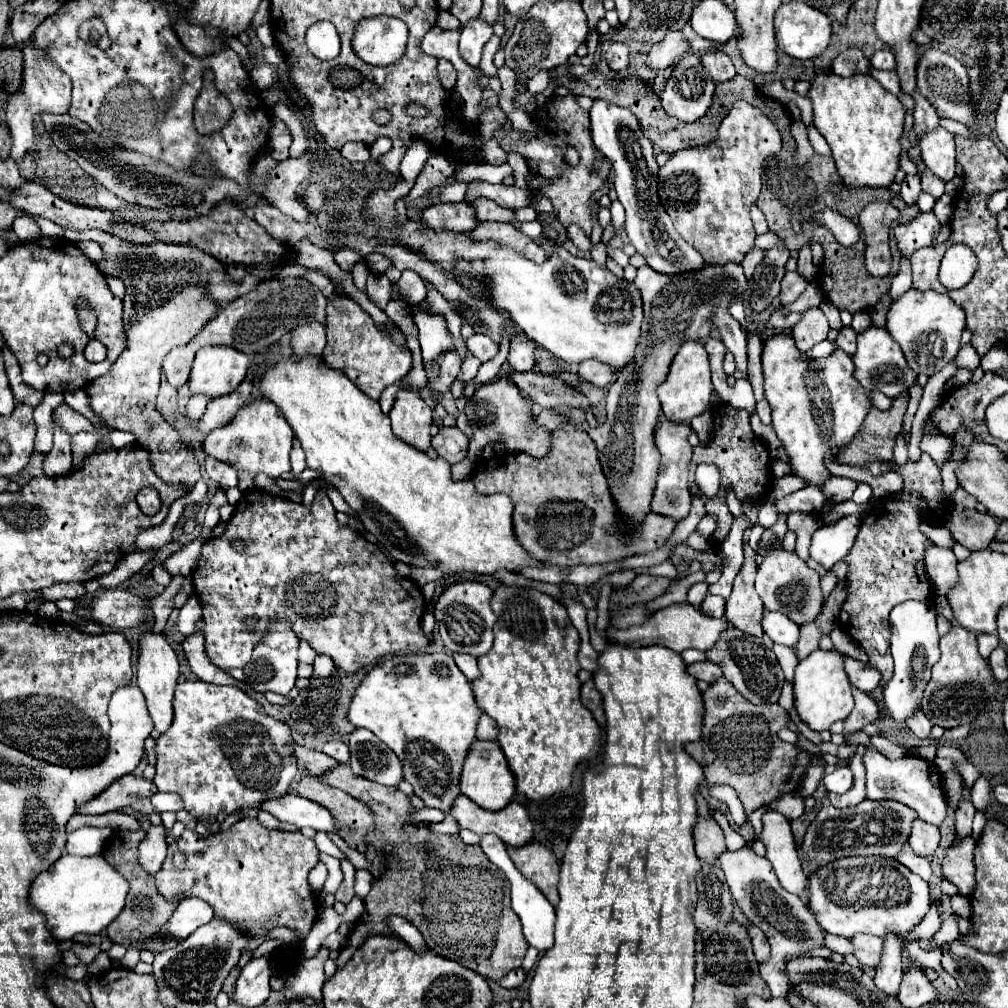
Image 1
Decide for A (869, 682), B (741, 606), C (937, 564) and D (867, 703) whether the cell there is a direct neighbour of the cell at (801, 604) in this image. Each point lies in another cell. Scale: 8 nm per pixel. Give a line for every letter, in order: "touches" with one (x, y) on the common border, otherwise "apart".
A: apart
B: touches (756, 591)
C: apart
D: apart

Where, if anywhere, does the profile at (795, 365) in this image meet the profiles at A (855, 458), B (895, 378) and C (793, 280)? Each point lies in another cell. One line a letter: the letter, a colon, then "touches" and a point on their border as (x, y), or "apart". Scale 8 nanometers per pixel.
A: touches (855, 434)
B: touches (855, 376)
C: apart

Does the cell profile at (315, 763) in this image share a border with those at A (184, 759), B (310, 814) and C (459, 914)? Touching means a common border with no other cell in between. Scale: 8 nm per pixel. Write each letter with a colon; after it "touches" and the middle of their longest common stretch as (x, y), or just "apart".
A: touches (293, 755)
B: apart
C: touches (329, 770)

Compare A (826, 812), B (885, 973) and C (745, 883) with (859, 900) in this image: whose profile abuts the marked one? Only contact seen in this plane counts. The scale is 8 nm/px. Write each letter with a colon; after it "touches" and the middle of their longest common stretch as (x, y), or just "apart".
A: touches (851, 855)
B: touches (894, 932)
C: touches (815, 917)

